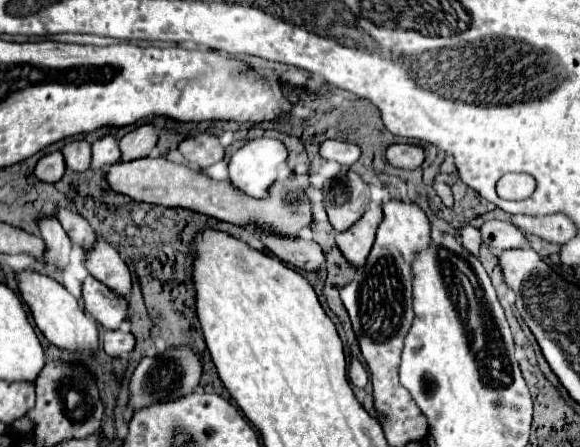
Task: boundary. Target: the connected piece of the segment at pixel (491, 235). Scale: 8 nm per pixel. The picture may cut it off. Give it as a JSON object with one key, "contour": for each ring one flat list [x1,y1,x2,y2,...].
{"contour":[[485,221,479,231,483,243,489,245,495,253,501,253,503,249,517,249,527,243,525,235,509,221]]}

